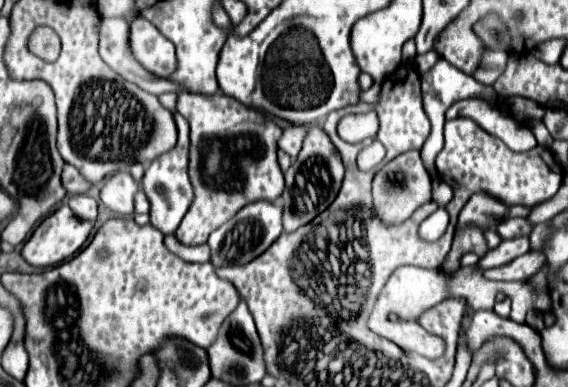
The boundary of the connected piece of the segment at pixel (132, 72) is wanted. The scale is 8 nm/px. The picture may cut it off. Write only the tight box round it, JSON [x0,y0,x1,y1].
[100,19,184,95]

